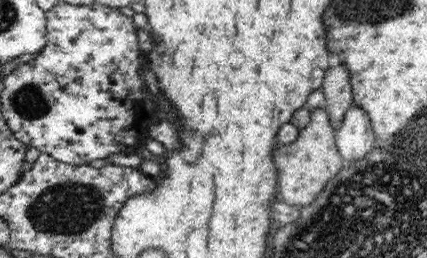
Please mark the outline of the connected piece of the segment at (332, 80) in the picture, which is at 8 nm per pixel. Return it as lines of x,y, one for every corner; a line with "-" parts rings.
333,62
332,66
325,74
322,91
325,95
326,109
329,113
329,121
333,129
341,127
344,117
353,104
353,92
351,92
351,82
349,82
349,72
345,65

